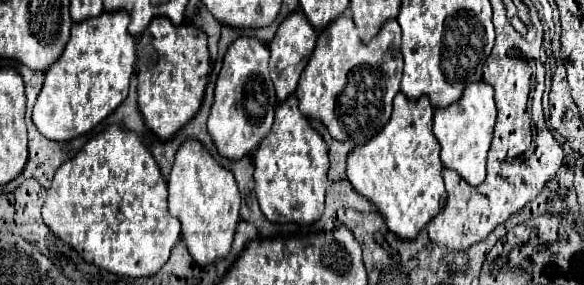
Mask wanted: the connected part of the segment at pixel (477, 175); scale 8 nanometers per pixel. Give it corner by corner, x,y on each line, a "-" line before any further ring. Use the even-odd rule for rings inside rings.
486,82
470,84
464,96
450,104
448,108
434,110
434,136
440,142
440,158
444,168
458,172
468,184
478,186
486,176
486,154
492,140
492,130
496,122
494,90

